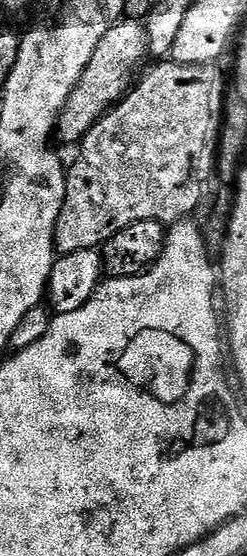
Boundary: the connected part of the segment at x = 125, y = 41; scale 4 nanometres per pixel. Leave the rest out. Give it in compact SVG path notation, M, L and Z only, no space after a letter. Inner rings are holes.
M123 18L122 22L112 25L112 29L108 29L108 34L100 40L100 45L94 50L92 61L88 61L84 77L76 81L76 89L72 89L72 97L68 97L64 105L58 118L57 138L62 138L66 143L81 144L82 138L90 132L92 125L99 123L106 116L106 112L129 93L143 70L142 62L148 59L149 55L150 46L145 22Z

